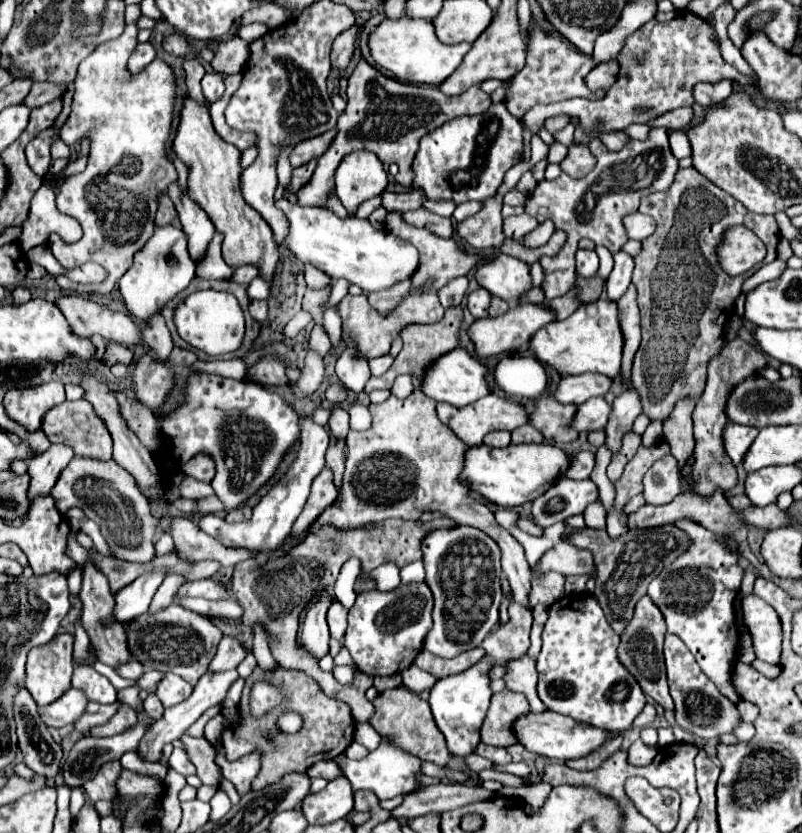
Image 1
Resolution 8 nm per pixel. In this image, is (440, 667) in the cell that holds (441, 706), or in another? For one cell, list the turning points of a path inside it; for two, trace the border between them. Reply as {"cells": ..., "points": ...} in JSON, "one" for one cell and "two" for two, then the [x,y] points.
{"cells":"two","points":[[436,680],[462,673],[486,656]]}

